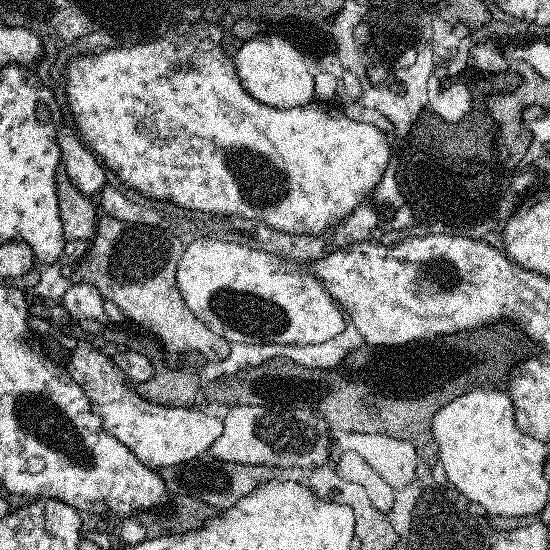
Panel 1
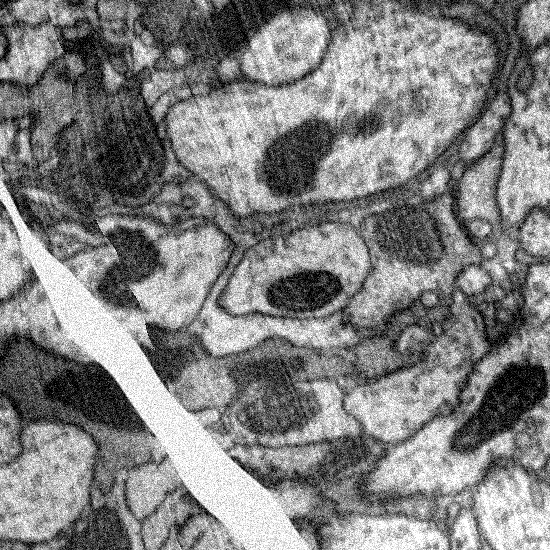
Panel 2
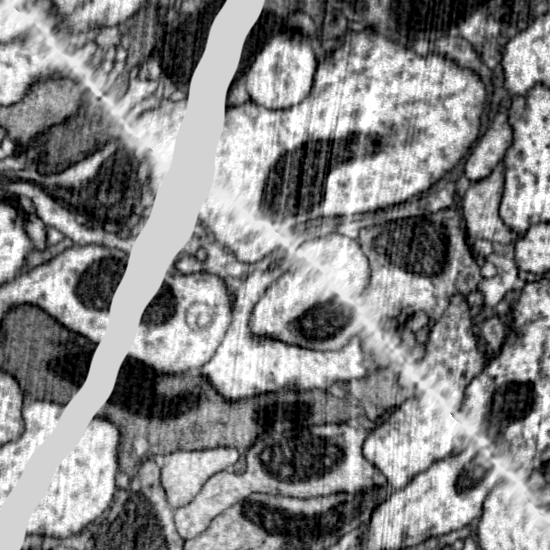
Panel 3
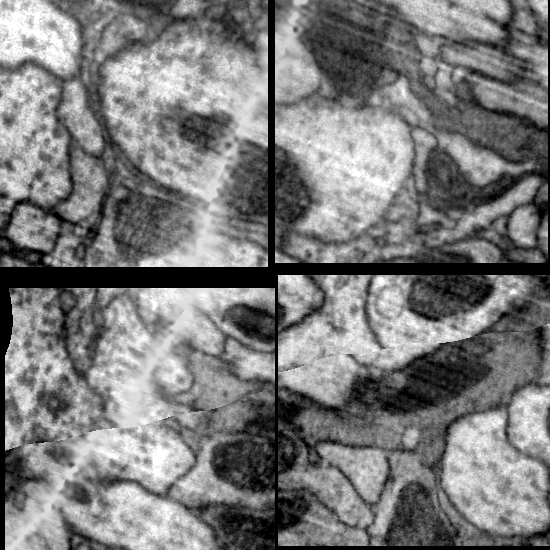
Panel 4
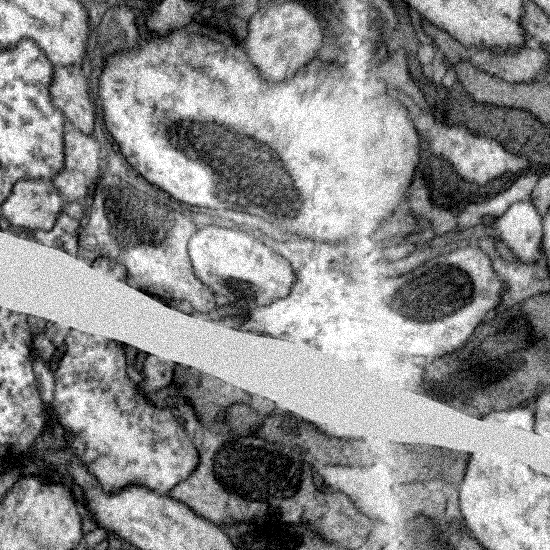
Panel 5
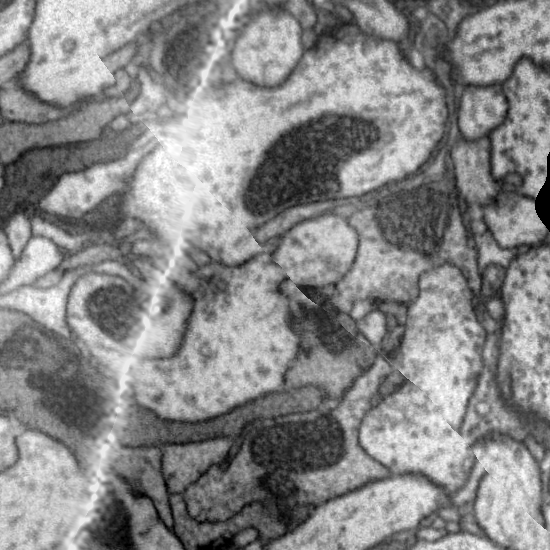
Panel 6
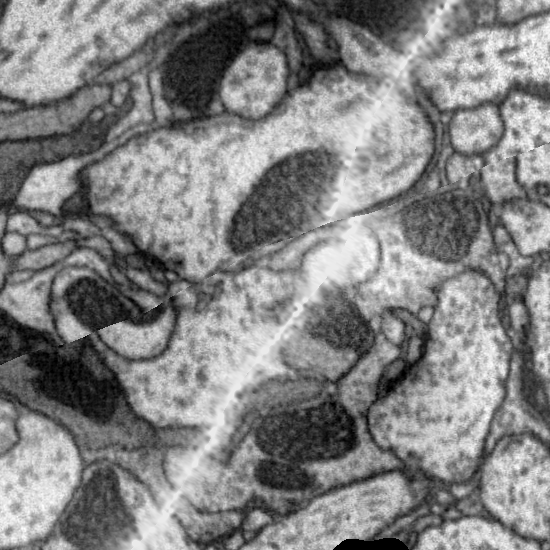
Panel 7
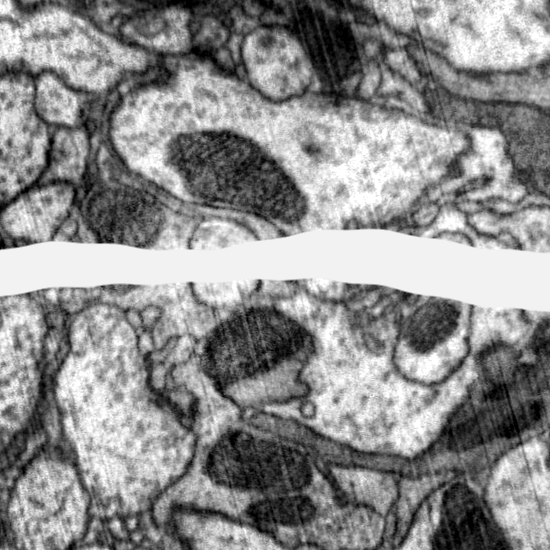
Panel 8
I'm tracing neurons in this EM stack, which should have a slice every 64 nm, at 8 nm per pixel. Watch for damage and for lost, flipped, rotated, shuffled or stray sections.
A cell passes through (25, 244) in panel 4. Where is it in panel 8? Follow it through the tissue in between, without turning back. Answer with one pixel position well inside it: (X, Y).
(35, 215)

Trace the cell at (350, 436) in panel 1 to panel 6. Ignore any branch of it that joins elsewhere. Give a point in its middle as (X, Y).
(183, 463)

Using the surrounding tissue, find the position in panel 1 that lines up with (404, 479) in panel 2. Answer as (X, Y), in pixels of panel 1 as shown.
(153, 503)

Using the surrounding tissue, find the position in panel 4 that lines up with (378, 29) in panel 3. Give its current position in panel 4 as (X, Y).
(191, 10)

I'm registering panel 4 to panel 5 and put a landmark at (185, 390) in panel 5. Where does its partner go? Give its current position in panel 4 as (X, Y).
(210, 388)

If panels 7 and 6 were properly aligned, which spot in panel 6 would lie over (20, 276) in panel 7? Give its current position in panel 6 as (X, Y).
(44, 285)

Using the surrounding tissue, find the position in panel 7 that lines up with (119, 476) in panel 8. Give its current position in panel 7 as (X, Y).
(449, 446)

